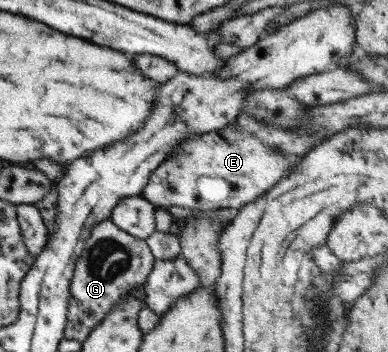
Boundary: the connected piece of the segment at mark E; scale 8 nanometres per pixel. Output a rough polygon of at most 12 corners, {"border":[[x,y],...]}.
{"border":[[236,128],[182,143],[144,184],[154,207],[233,212],[298,165]]}

